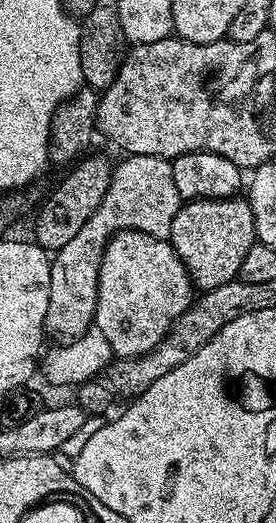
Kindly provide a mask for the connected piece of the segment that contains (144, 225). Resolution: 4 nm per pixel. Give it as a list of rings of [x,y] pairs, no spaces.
[[[131,154],[123,159],[119,166],[117,163],[111,169],[108,190],[104,192],[104,200],[100,200],[100,206],[96,208],[96,212],[92,212],[84,228],[80,228],[80,232],[76,232],[76,236],[72,236],[72,240],[68,240],[68,244],[64,244],[64,248],[60,248],[53,255],[50,264],[50,295],[45,329],[49,333],[51,330],[58,337],[59,343],[72,342],[78,337],[83,337],[94,326],[100,260],[104,256],[107,240],[121,230],[139,230],[153,238],[169,239],[172,220],[176,220],[176,212],[182,207],[184,199],[180,196],[180,192],[176,192],[176,183],[172,180],[172,168],[167,159],[139,154]]]

